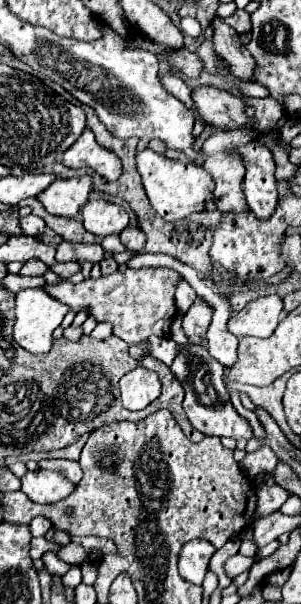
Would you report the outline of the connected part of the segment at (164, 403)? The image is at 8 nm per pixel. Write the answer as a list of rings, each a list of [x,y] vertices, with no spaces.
[[[152,356],[144,358],[144,360],[142,360],[142,366],[146,366],[148,370],[158,372],[158,376],[160,376],[160,380],[162,380],[162,396],[158,398],[158,408],[160,408],[160,410],[162,410],[162,408],[170,410],[172,416],[174,416],[174,420],[176,420],[178,426],[182,428],[182,432],[184,432],[192,442],[202,440],[202,438],[204,438],[202,432],[194,430],[192,424],[190,424],[188,418],[186,418],[186,412],[184,412],[184,408],[182,408],[184,388],[182,388],[182,384],[176,380],[176,376],[172,374],[172,370],[170,370],[166,364],[162,364],[160,360],[152,358]]]

